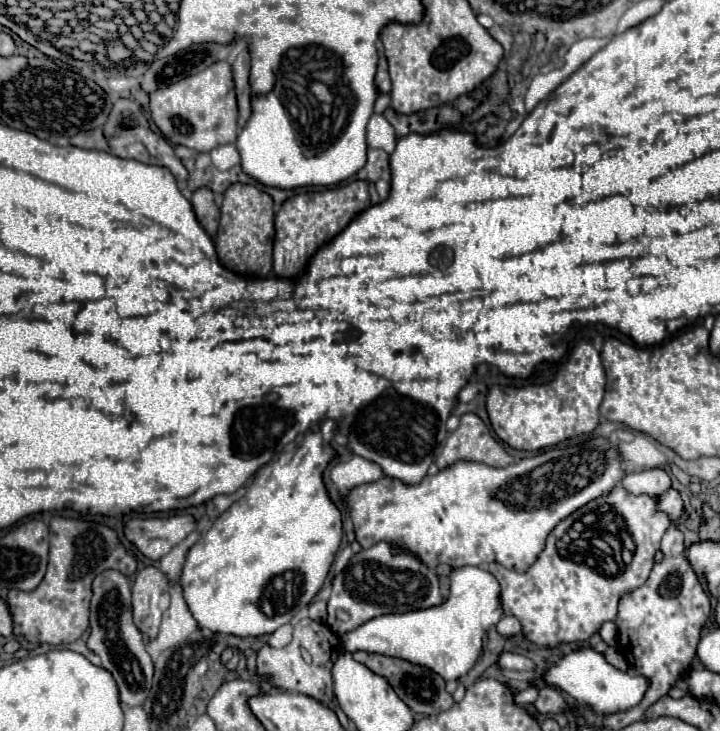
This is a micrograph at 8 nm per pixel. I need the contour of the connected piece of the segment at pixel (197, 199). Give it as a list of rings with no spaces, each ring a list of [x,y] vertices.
[[[197,189],[193,193],[193,199],[191,199],[191,205],[193,205],[193,211],[201,223],[201,227],[209,233],[211,239],[215,239],[217,235],[217,227],[219,227],[219,209],[213,201],[213,191],[211,189]]]

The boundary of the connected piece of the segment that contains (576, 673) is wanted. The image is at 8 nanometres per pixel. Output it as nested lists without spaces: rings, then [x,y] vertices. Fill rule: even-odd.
[[[579,649],[579,651],[565,655],[553,667],[549,667],[549,671],[545,673],[545,681],[561,687],[573,699],[589,705],[599,715],[629,711],[631,707],[635,707],[643,701],[643,695],[647,693],[647,687],[649,687],[647,677],[627,673],[627,671],[621,671],[621,669],[609,665],[605,661],[605,657],[593,649]]]

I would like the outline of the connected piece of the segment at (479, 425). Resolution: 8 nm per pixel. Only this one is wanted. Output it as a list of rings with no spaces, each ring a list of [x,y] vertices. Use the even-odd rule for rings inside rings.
[[[465,413],[461,417],[461,425],[447,437],[447,445],[437,457],[437,467],[445,469],[459,459],[483,461],[493,467],[505,467],[513,463],[513,457],[503,449],[503,445],[491,435],[487,425],[475,413]]]

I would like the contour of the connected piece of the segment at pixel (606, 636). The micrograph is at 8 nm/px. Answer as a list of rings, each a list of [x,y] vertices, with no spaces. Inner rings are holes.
[[[607,621],[607,623],[603,623],[603,627],[601,627],[601,637],[603,637],[603,641],[607,643],[607,645],[615,645],[617,643],[617,625],[613,623],[613,621]]]

